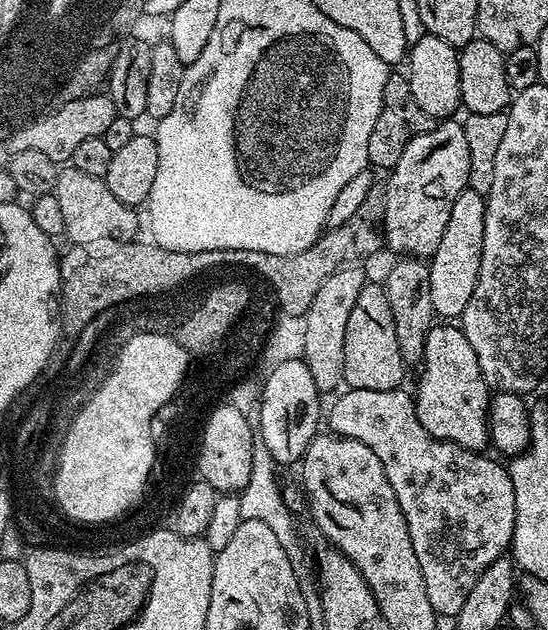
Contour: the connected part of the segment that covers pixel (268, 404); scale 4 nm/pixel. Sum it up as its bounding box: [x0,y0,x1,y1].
[260,359,324,465]

